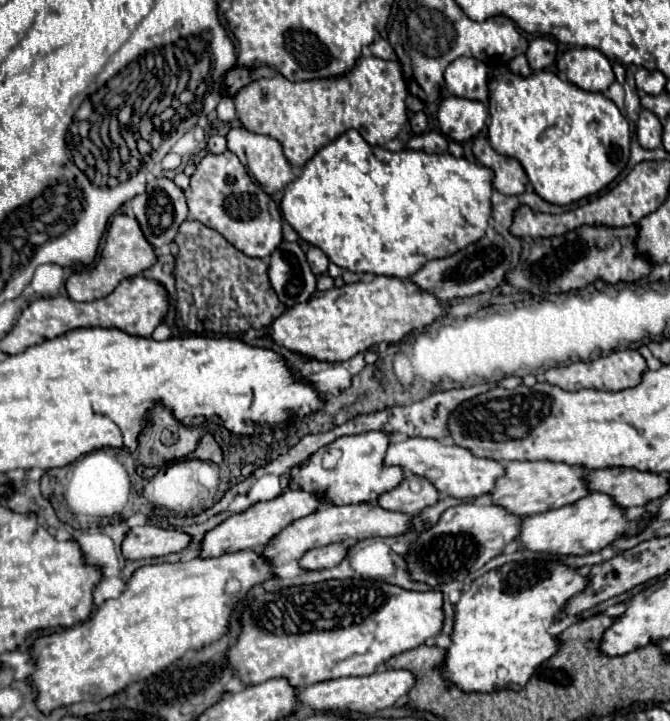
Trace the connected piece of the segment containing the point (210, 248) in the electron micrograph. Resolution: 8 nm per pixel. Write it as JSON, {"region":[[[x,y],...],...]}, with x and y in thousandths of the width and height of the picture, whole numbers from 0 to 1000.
{"region":[[[273,308],[261,327],[267,352],[261,355],[261,449],[270,460],[318,460],[318,463],[363,463],[375,455],[401,452],[425,424],[416,422],[399,388],[399,366],[387,358],[372,358],[345,341],[327,322],[297,311]]]}

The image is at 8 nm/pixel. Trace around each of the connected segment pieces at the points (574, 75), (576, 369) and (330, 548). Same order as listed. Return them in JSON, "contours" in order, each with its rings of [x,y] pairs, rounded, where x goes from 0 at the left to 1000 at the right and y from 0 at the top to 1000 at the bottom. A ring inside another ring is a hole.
{"contours":[[[[852,67],[834,80],[831,92],[849,114],[879,128],[900,128],[918,114],[912,86],[888,67]]],[[[930,485],[930,488],[909,488],[906,494],[891,497],[888,502],[858,502],[849,508],[828,508],[813,513],[813,527],[819,533],[834,535],[837,541],[858,544],[867,538],[888,538],[888,541],[933,541],[948,533],[954,533],[957,519],[966,513],[963,499],[948,485]]],[[[488,755],[479,760],[467,760],[461,766],[455,766],[446,777],[446,785],[455,791],[485,791],[485,788],[497,788],[503,785],[518,768],[518,757],[515,755]]]]}

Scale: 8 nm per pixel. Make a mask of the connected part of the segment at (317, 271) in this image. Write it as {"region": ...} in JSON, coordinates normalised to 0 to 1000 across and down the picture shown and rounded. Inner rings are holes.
{"region":[[[464,341],[464,344],[461,344],[461,350],[458,350],[458,361],[461,361],[461,369],[464,369],[464,374],[467,374],[467,380],[470,380],[470,383],[479,383],[479,380],[485,380],[485,377],[488,377],[491,361],[488,361],[488,355],[485,355],[476,344]]]}

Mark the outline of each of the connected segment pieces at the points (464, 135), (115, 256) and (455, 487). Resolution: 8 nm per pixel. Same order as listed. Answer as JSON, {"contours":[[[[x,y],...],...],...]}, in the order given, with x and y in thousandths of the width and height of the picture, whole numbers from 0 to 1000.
{"contours":[[[[670,133],[652,153],[652,166],[661,189],[679,197],[709,191],[727,172],[727,147],[712,139]]],[[[187,297],[169,300],[169,305],[163,311],[163,319],[160,319],[160,333],[157,333],[151,358],[145,361],[142,369],[136,369],[124,377],[109,377],[100,386],[100,391],[97,391],[100,411],[112,419],[136,419],[136,416],[154,413],[154,411],[160,411],[172,402],[172,394],[178,394],[178,388],[204,383],[213,374],[219,374],[222,369],[228,369],[231,358],[234,358],[231,347],[225,344],[225,338],[219,338],[204,305],[193,302]]],[[[615,606],[601,613],[587,613],[578,621],[575,646],[599,646],[601,655],[613,655],[622,660],[637,663],[658,685],[700,693],[718,685],[730,685],[733,677],[739,677],[739,666],[751,660],[751,646],[739,638],[727,635],[712,635],[703,632],[694,621],[685,621],[679,616],[658,616],[645,607]]]]}

